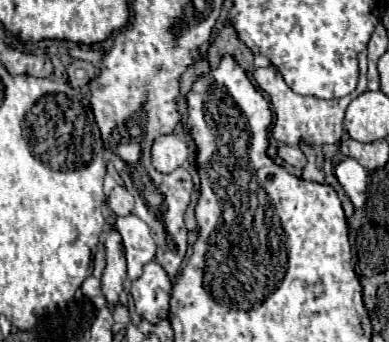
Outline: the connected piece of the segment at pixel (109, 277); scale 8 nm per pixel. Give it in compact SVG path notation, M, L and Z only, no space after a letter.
M117 230L105 234L105 252L107 252L107 266L101 276L101 288L107 298L109 308L113 310L119 304L119 294L123 290L123 282L127 278L125 272L125 248L121 246L121 236Z

